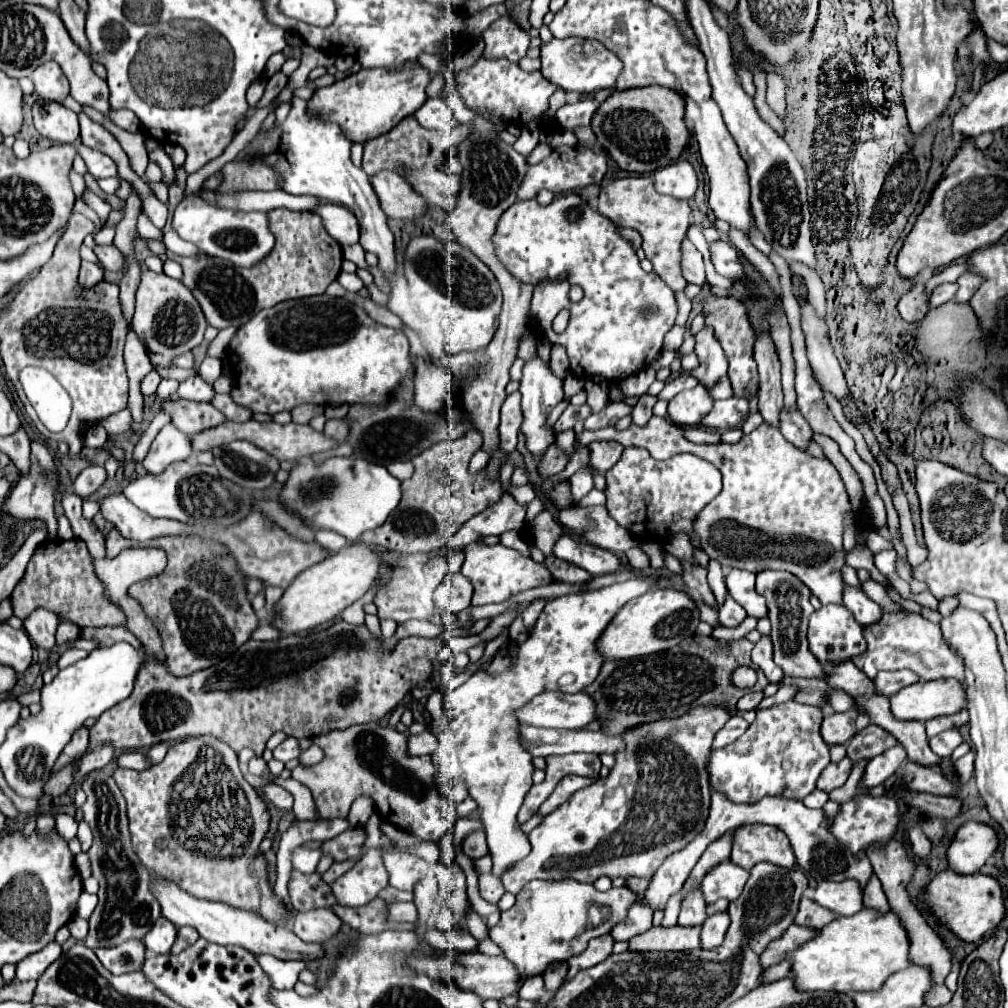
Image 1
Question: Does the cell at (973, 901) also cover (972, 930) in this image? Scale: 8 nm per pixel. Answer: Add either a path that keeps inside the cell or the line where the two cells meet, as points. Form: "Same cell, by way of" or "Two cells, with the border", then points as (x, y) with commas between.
Same cell, by way of (972, 916)

